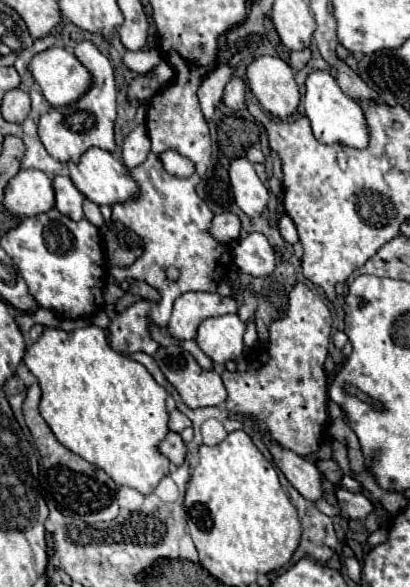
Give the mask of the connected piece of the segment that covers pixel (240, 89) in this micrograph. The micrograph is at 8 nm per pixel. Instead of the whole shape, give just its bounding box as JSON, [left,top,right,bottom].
[222,78,246,112]

